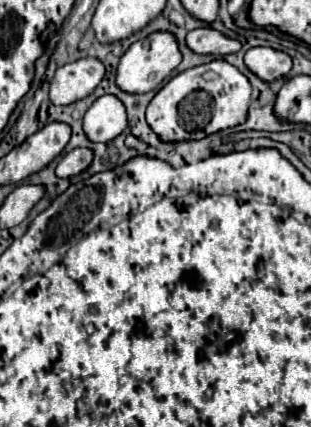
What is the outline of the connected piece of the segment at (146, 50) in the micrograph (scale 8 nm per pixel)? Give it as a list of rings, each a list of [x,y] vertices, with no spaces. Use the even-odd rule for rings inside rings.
[[[154,31],[148,37],[132,43],[128,51],[122,55],[116,71],[118,87],[126,93],[148,93],[156,89],[182,61],[182,53],[178,49],[178,41],[170,31]]]

